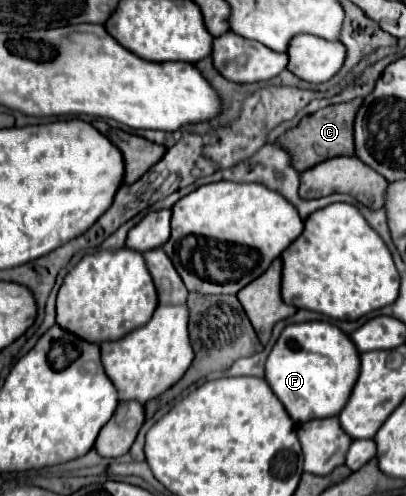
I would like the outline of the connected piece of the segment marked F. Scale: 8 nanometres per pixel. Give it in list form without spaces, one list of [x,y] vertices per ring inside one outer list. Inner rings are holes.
[[[318,320],[286,326],[266,360],[266,382],[276,394],[276,398],[284,404],[286,412],[294,422],[336,416],[348,402],[348,396],[354,388],[358,372],[360,372],[360,354],[354,348],[354,342],[340,328]]]

